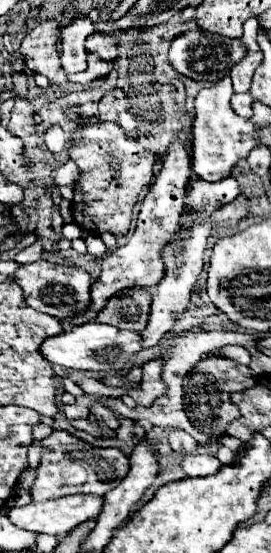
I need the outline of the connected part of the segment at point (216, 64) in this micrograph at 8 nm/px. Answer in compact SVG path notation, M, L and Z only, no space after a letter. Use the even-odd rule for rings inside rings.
M190 28L190 30L182 32L180 36L176 36L172 40L170 52L168 52L168 64L178 74L194 78L194 80L208 80L208 82L222 80L232 70L232 64L240 62L242 58L244 58L244 44L240 44L240 40L216 36L216 34L204 32L200 28Z

